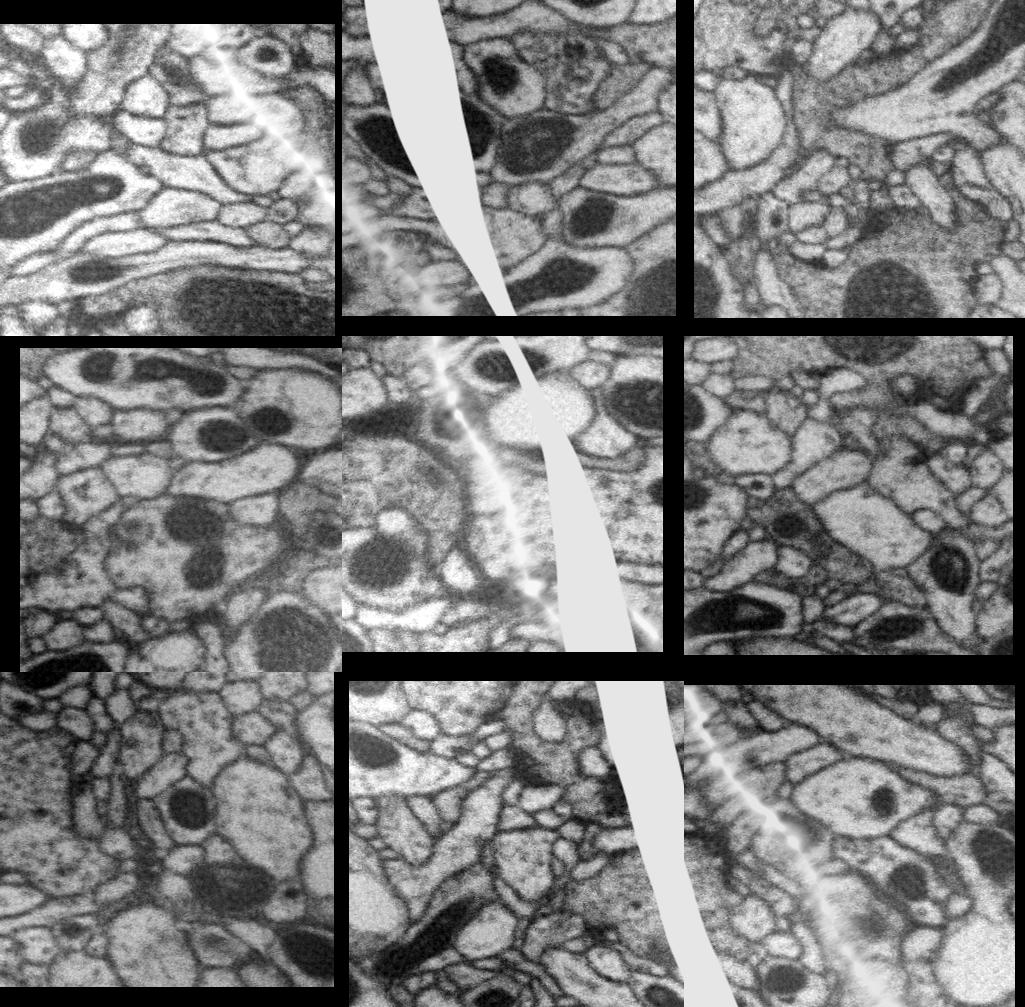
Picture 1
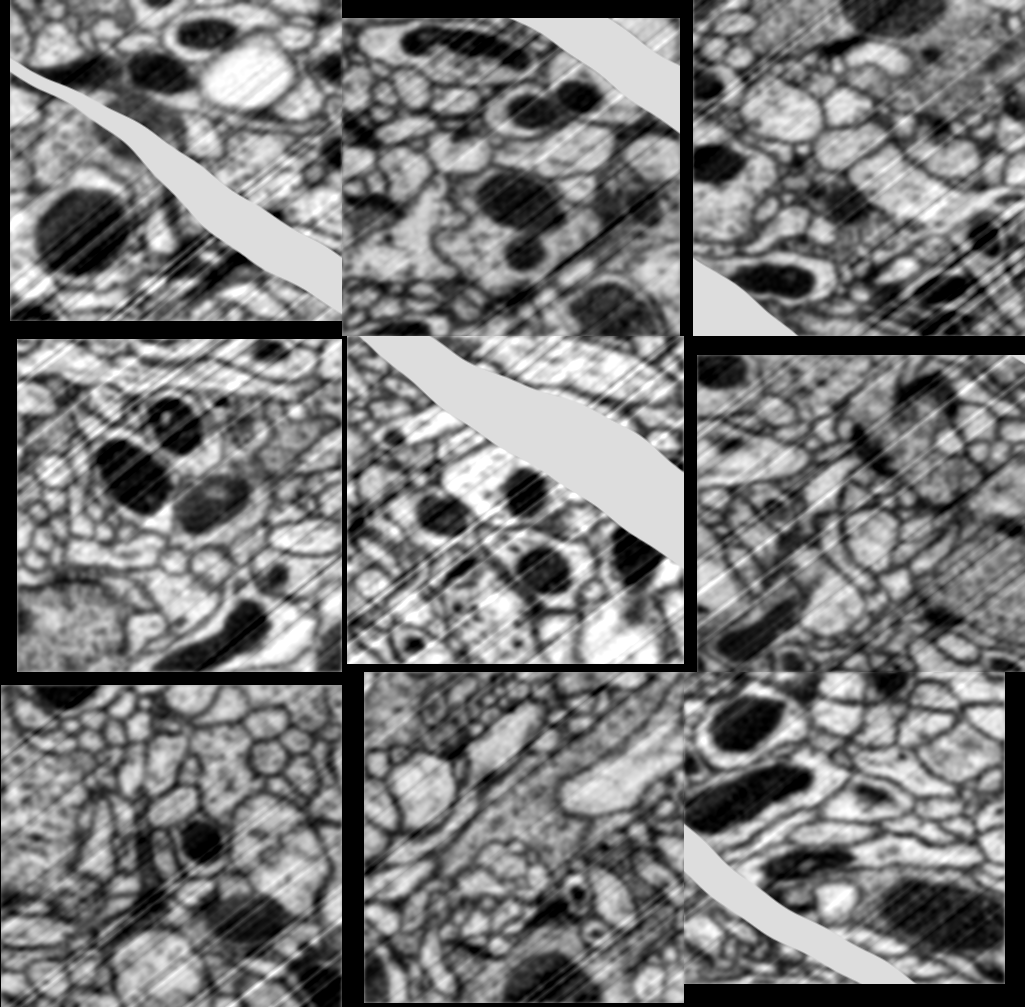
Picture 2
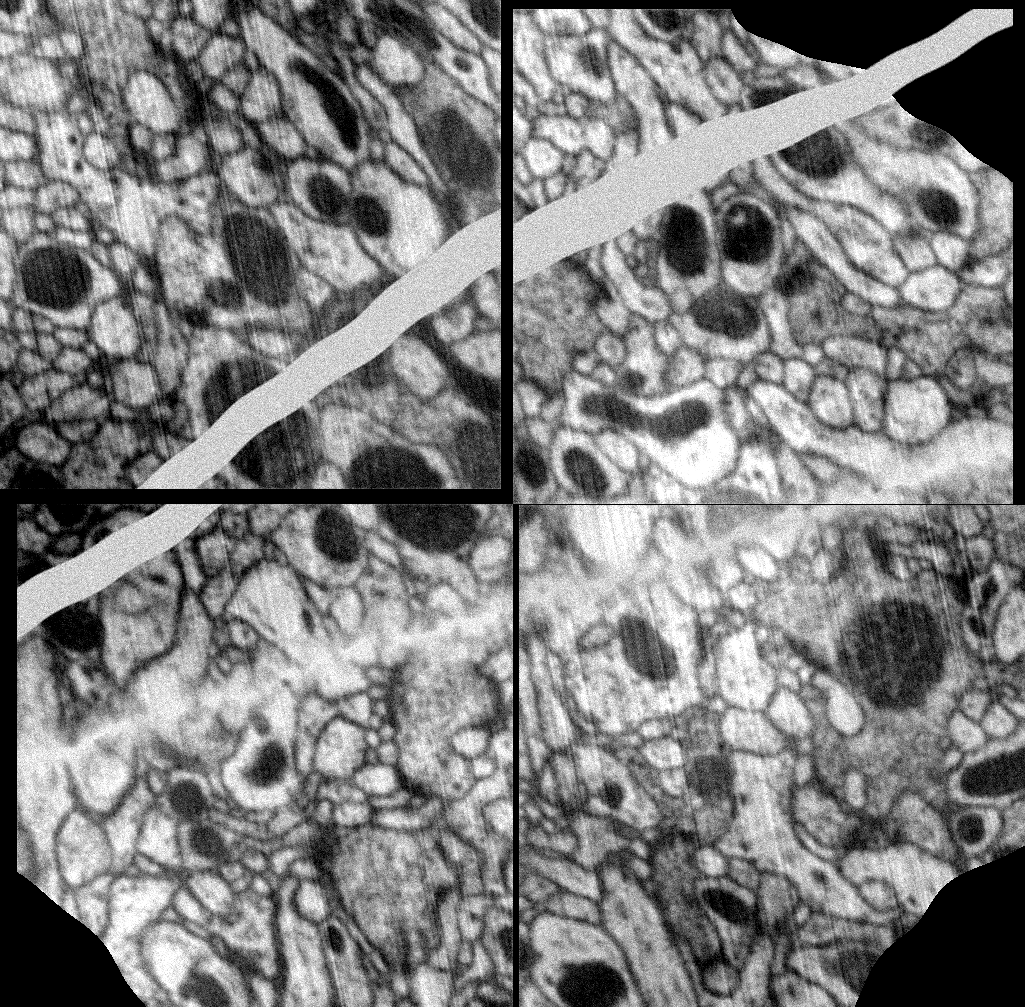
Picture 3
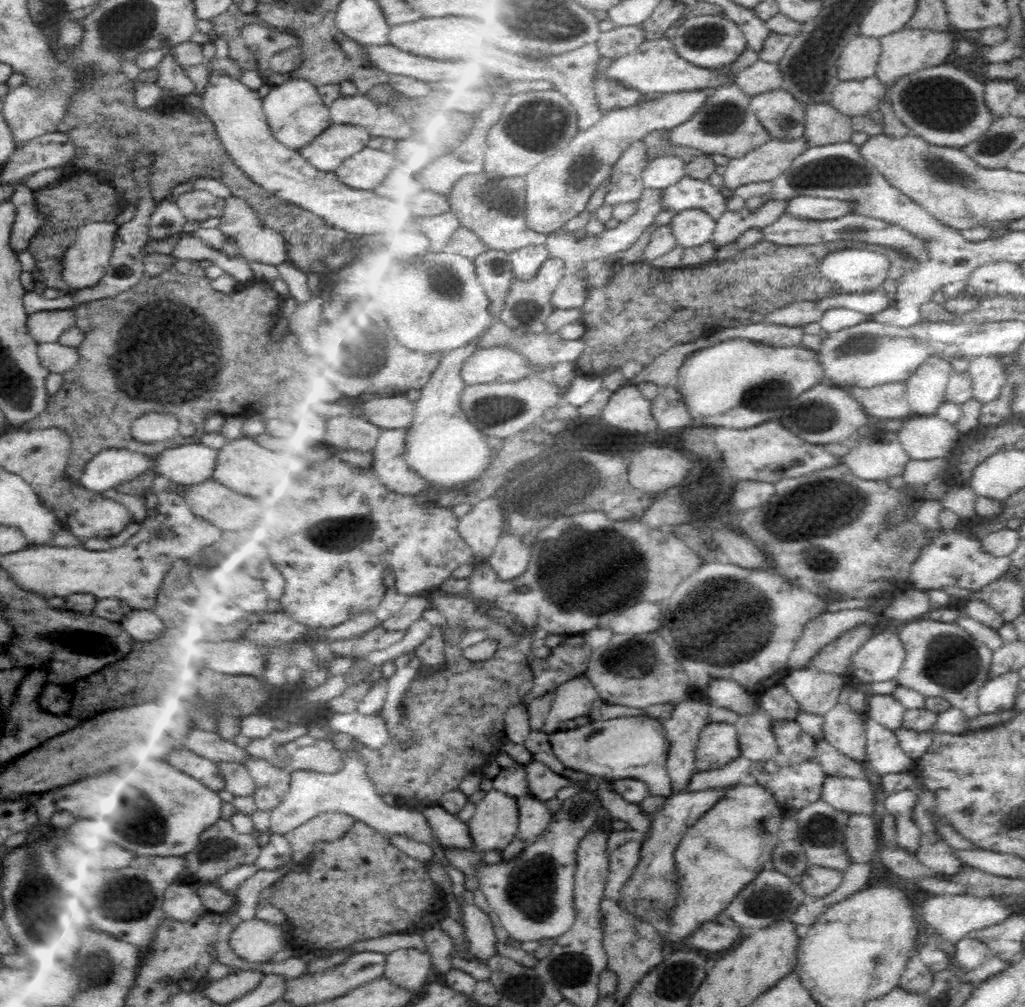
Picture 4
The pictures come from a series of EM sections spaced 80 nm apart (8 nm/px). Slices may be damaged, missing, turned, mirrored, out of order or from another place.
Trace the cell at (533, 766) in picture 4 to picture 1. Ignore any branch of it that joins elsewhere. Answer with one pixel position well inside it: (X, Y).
(460, 849)

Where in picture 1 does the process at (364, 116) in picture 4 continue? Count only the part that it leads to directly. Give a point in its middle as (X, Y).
(542, 147)

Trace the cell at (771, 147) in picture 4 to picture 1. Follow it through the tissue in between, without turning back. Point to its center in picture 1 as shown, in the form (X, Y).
(199, 174)

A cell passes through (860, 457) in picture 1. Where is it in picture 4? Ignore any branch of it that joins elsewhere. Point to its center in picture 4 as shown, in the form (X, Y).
(221, 507)

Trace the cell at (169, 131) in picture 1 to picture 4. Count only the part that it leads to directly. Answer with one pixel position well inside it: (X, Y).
(825, 125)

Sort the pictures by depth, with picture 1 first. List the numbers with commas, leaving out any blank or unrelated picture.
1, 2, 3, 4

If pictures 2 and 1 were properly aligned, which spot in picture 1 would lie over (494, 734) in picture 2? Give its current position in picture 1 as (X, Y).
(817, 54)

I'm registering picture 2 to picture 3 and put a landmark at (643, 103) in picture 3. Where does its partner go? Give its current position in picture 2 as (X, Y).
(63, 409)

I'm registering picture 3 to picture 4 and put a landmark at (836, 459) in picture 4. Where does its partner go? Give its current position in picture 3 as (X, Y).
(279, 211)

